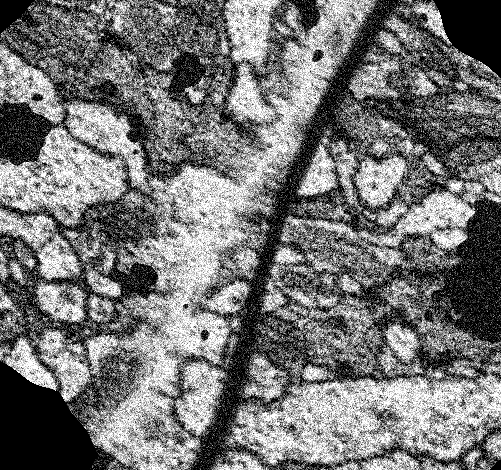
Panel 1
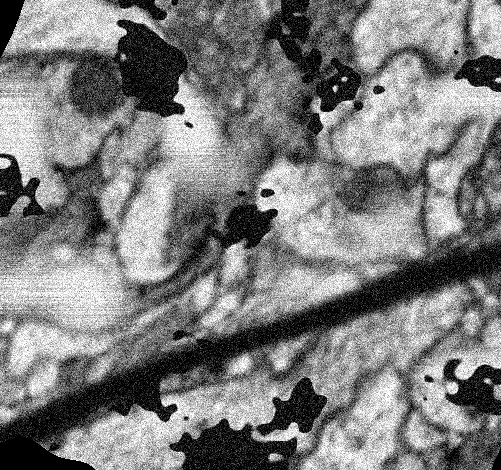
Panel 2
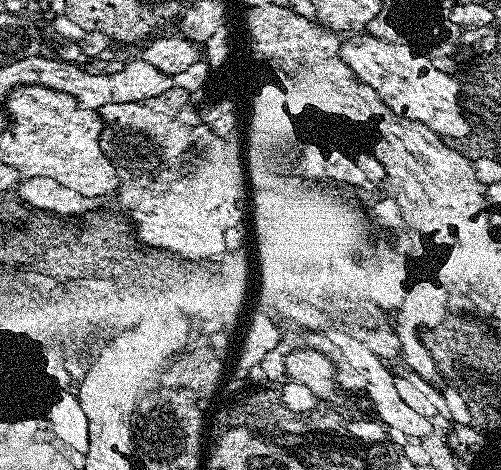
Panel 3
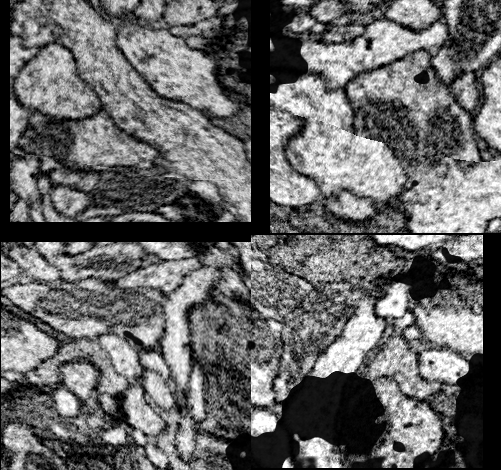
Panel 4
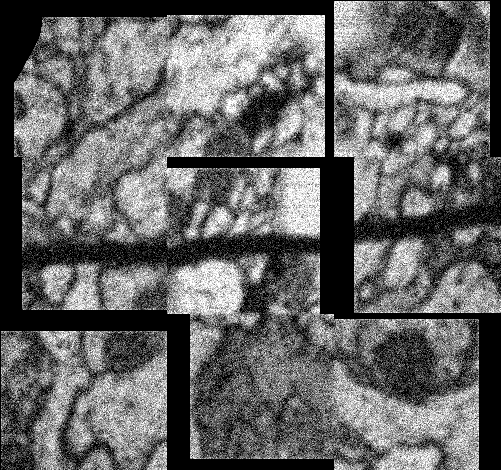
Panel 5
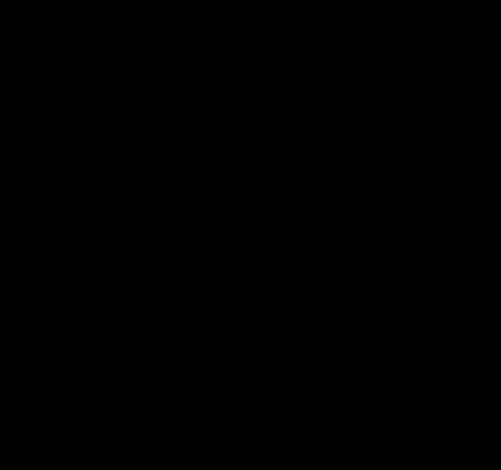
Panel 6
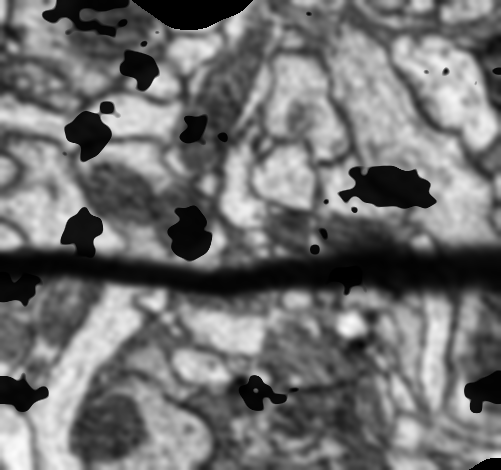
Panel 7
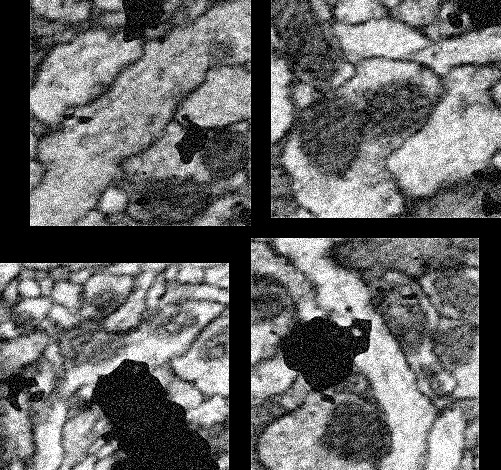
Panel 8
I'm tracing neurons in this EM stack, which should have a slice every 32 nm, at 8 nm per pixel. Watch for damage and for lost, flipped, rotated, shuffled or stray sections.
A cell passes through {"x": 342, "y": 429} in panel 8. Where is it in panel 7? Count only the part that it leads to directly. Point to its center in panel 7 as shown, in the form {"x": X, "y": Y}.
{"x": 136, "y": 440}

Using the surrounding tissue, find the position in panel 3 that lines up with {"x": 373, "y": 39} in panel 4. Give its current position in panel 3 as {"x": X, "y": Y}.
{"x": 129, "y": 76}

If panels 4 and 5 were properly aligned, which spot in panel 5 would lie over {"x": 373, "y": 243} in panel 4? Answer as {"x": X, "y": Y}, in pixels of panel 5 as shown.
{"x": 256, "y": 324}

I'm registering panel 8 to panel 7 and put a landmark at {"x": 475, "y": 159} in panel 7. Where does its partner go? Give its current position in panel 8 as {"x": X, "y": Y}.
{"x": 52, "y": 126}

